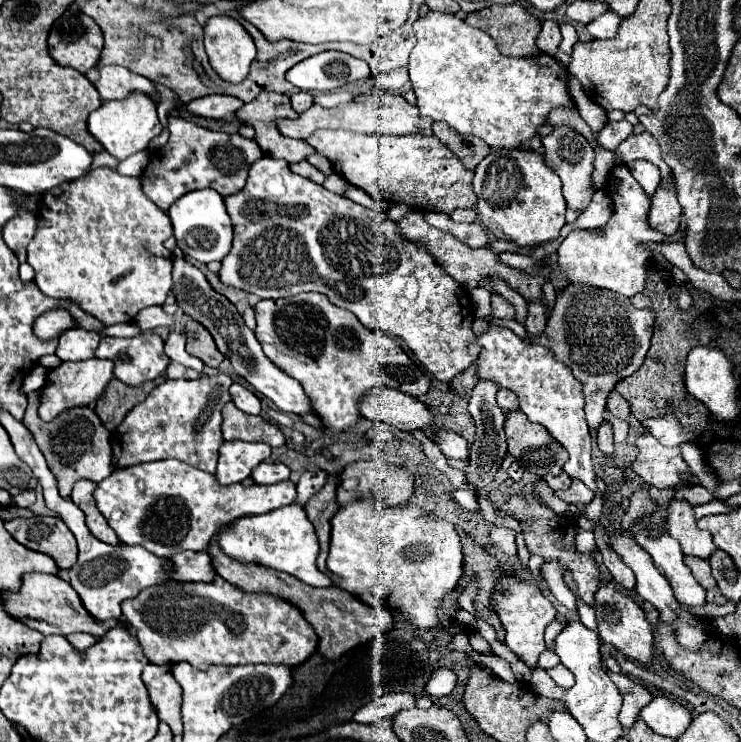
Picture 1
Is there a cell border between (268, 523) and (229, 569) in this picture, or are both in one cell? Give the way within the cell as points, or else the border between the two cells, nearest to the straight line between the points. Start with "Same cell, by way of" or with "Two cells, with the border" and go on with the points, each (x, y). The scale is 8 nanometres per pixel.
Two cells, with the border (216, 535), (222, 551), (228, 557), (241, 560), (244, 563), (262, 564), (264, 567), (279, 570), (279, 572), (286, 572), (309, 586), (319, 587)

